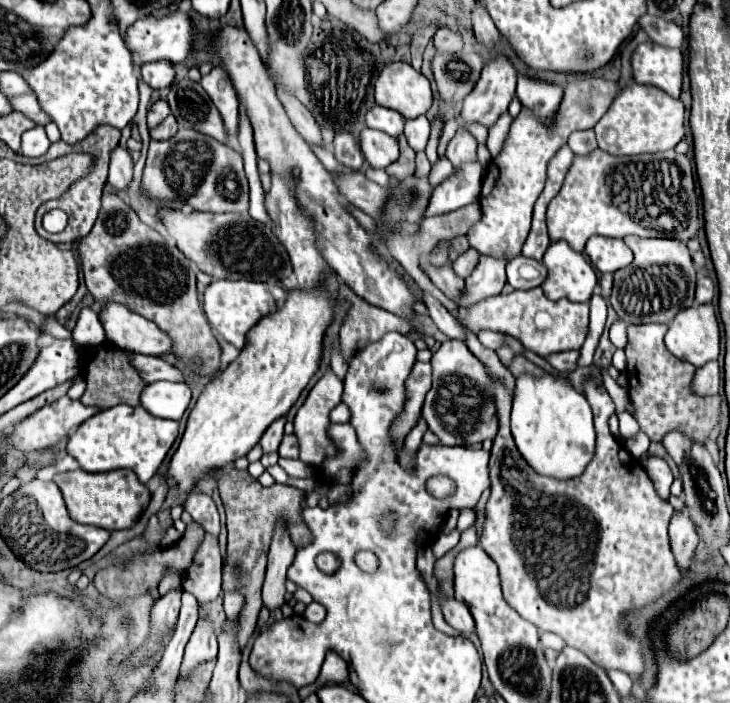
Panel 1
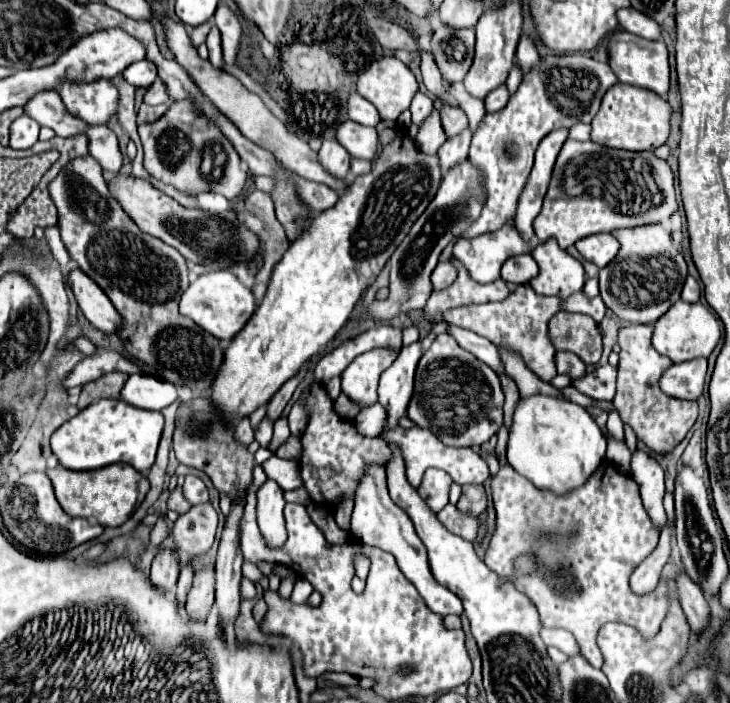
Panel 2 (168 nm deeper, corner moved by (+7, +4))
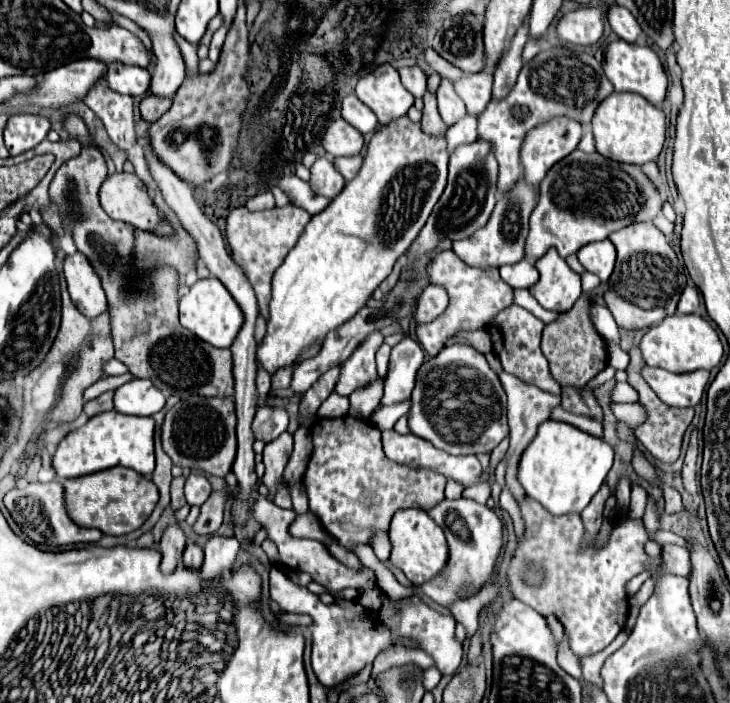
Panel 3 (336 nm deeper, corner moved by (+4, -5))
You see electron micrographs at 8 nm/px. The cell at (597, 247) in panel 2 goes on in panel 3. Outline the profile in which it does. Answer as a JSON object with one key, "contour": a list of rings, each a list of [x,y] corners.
{"contour":[[[610,239],[588,243],[578,251],[578,261],[584,265],[586,271],[600,277],[600,281],[608,281],[612,275],[616,261],[616,249],[612,247]]]}

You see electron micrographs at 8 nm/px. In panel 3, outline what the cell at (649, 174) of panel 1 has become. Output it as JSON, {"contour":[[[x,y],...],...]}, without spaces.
{"contour":[[[576,149],[572,151],[572,155],[560,159],[560,163],[556,163],[556,167],[552,167],[552,171],[548,171],[548,175],[540,183],[540,201],[530,215],[530,233],[524,247],[526,259],[540,259],[550,247],[554,247],[560,257],[568,257],[586,243],[602,241],[612,231],[618,231],[630,223],[652,221],[660,213],[662,203],[664,197],[658,193],[654,183],[648,181],[648,177],[640,171],[638,165],[616,163],[612,159],[602,157],[600,153],[588,155]]]}

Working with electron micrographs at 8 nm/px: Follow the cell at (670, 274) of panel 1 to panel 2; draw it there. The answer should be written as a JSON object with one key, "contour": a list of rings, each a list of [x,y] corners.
{"contour":[[[661,224],[621,228],[613,230],[619,240],[621,250],[599,272],[601,298],[609,310],[613,310],[621,320],[635,324],[657,322],[679,298],[687,278],[687,264],[681,252],[673,246],[671,234]]]}

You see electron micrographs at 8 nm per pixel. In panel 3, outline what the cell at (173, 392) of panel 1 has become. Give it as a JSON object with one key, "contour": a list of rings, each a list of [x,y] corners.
{"contour":[[[134,379],[114,393],[114,409],[124,415],[148,417],[158,413],[166,403],[166,397],[148,379]]]}

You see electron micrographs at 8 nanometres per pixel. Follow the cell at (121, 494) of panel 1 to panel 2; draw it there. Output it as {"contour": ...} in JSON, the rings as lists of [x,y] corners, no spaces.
{"contour":[[[111,464],[97,470],[75,472],[63,466],[47,470],[49,480],[53,482],[55,496],[61,508],[75,518],[89,518],[101,526],[121,526],[133,514],[133,510],[143,502],[149,492],[149,480],[129,464]]]}

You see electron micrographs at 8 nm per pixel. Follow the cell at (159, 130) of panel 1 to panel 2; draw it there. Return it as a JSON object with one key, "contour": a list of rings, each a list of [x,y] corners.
{"contour":[[[141,104],[139,108],[139,114],[137,114],[137,124],[149,124],[149,122],[155,122],[157,118],[161,118],[165,112],[167,112],[167,104],[159,104],[159,106],[147,106],[147,104]]]}

